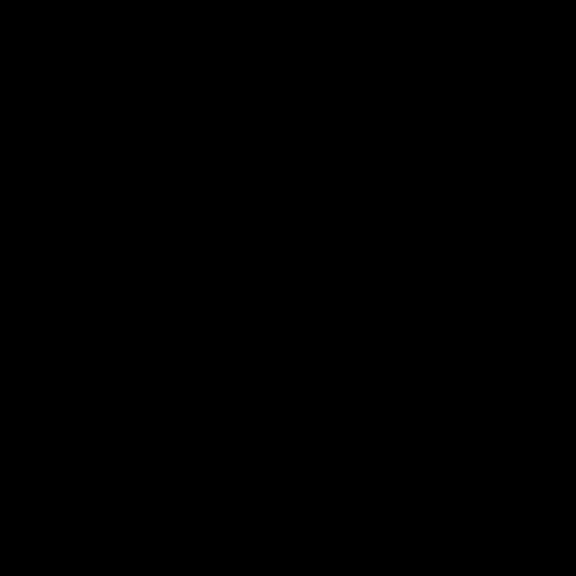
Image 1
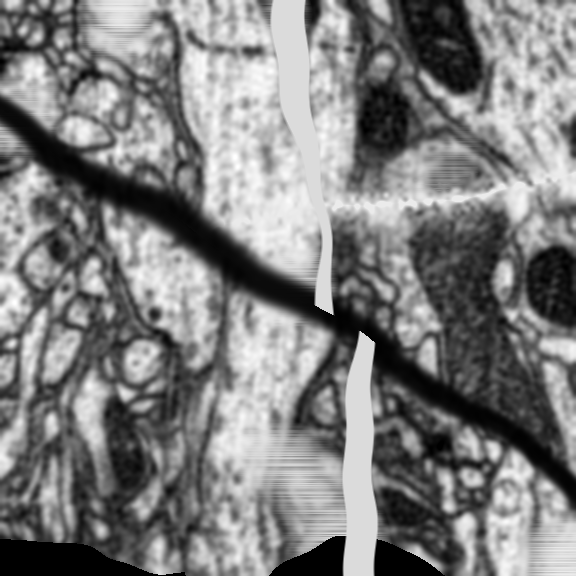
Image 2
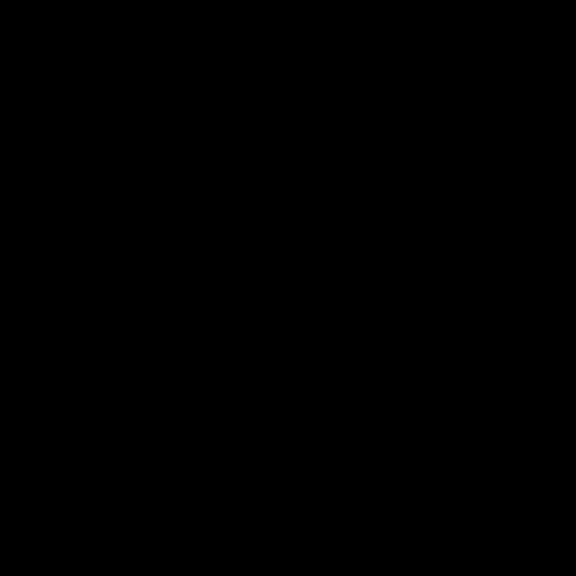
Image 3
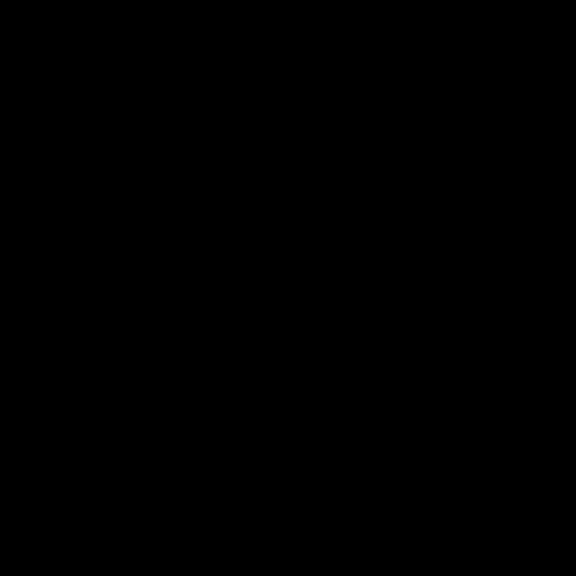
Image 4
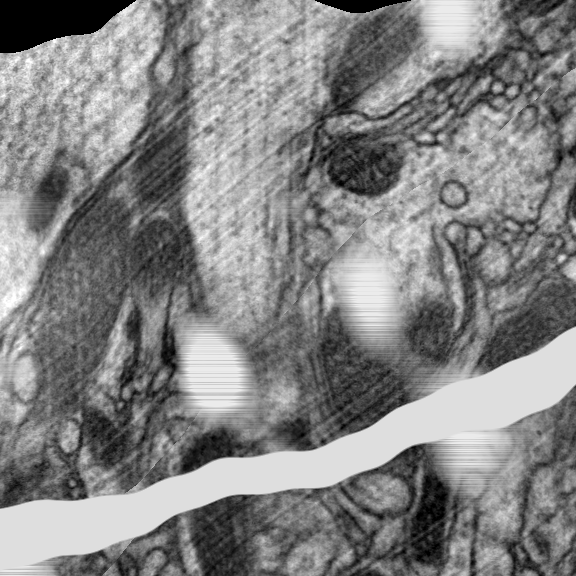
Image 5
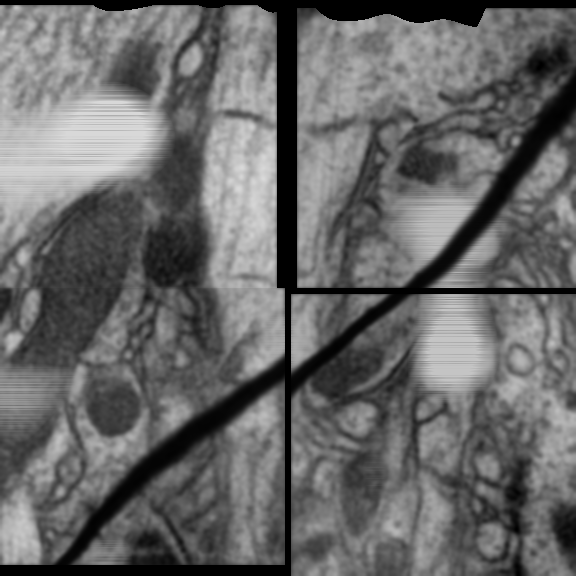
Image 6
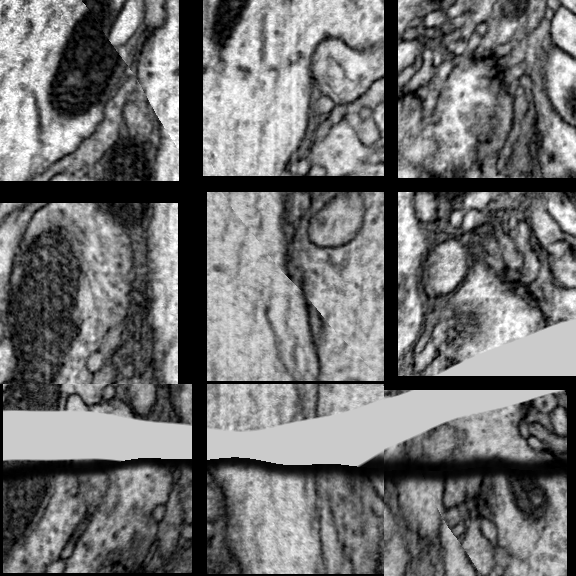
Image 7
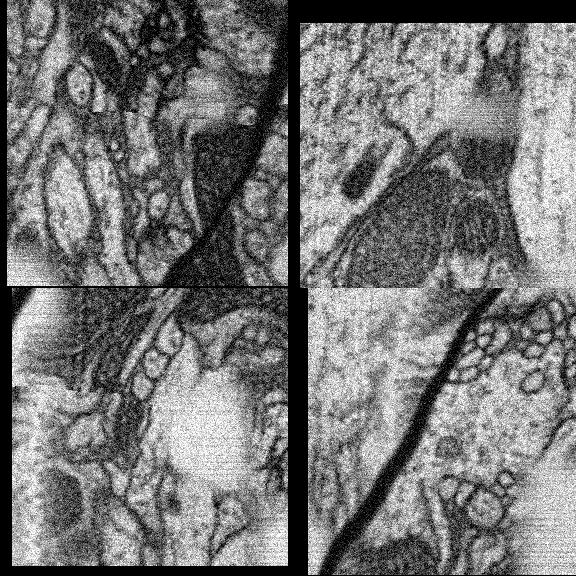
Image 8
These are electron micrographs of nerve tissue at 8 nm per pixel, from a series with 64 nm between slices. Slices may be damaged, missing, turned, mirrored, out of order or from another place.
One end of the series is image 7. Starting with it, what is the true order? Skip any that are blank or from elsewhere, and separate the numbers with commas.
7, 2, 6, 5, 8

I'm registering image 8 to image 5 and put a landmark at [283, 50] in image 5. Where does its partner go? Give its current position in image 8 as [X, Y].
[335, 303]

